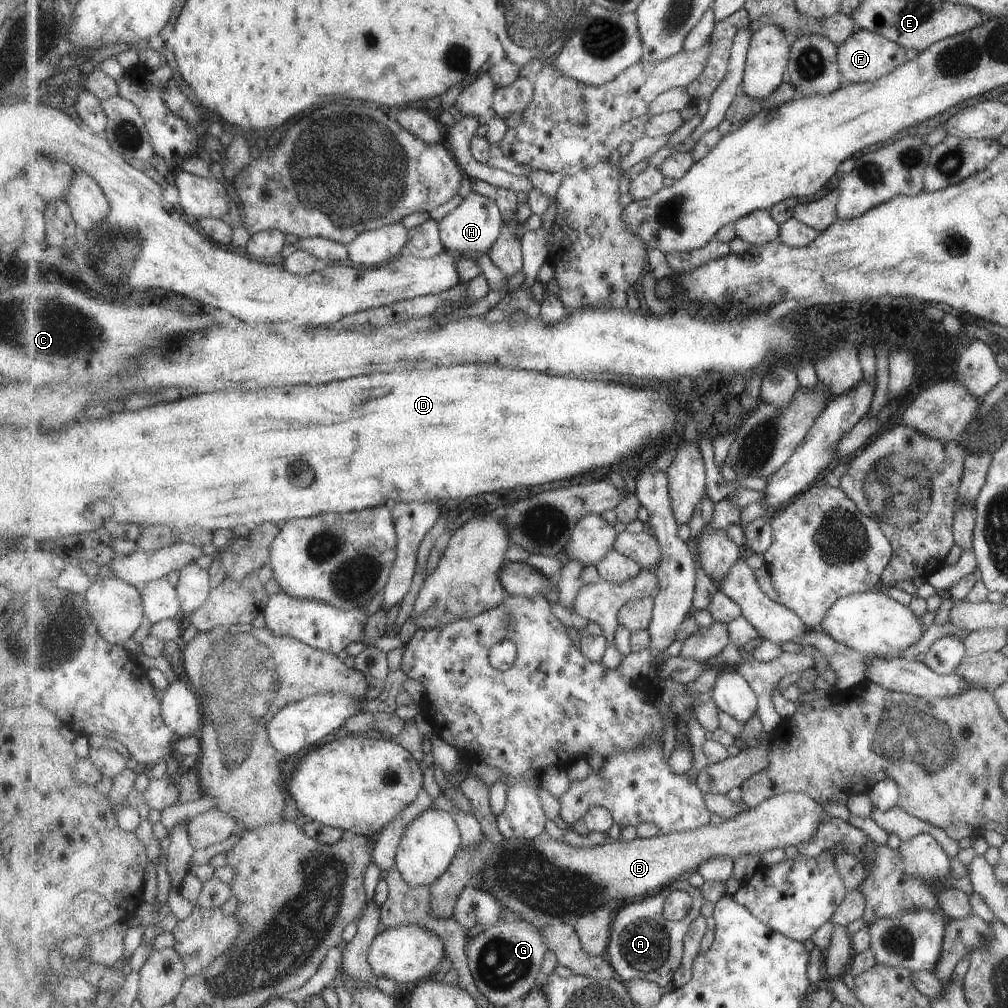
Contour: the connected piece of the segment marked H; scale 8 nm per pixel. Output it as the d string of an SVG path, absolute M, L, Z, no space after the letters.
M475 191L463 199L462 203L440 221L440 233L447 250L458 250L462 255L488 253L502 236L505 220L497 203Z

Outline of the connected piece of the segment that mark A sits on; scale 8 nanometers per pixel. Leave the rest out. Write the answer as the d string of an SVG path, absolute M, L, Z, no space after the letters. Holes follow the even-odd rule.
M675 880L661 890L646 895L638 902L619 906L606 954L617 972L617 977L623 982L633 979L648 980L660 984L663 988L673 983L676 970L683 964L684 944L687 933L690 932L690 924L702 914L705 901L699 887L691 886L688 881ZM677 889L683 889L692 894L694 905L691 914L683 920L670 921L664 915L665 903L668 896Z

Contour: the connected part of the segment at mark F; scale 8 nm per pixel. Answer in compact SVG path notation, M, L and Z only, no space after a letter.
M855 28L853 34L846 38L838 48L838 67L849 83L872 81L890 73L896 66L905 62L902 46L865 29Z

